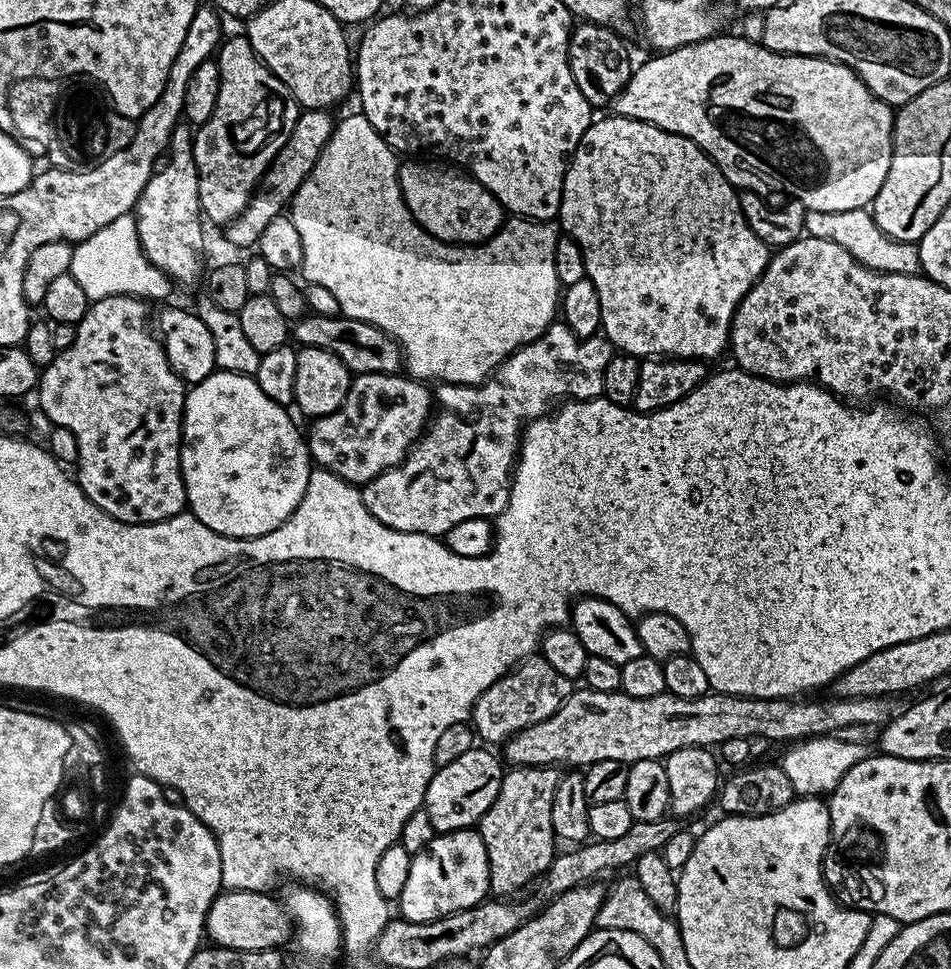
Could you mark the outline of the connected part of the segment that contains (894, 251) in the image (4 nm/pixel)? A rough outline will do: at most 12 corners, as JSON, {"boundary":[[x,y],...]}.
{"boundary":[[868,208],[804,213],[804,232],[876,272],[920,272],[916,244],[890,238]]}

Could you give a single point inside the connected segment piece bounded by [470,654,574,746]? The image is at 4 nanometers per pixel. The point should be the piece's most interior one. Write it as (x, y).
(531, 692)

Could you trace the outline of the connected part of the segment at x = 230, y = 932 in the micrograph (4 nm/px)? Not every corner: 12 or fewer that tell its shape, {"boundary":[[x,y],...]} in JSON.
{"boundary":[[221,891],[206,936],[234,951],[283,949],[294,921],[263,892]]}

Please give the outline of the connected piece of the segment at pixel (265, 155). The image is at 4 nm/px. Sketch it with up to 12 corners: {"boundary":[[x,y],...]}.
{"boundary":[[247,35],[195,129],[200,210],[227,226],[302,111]]}

